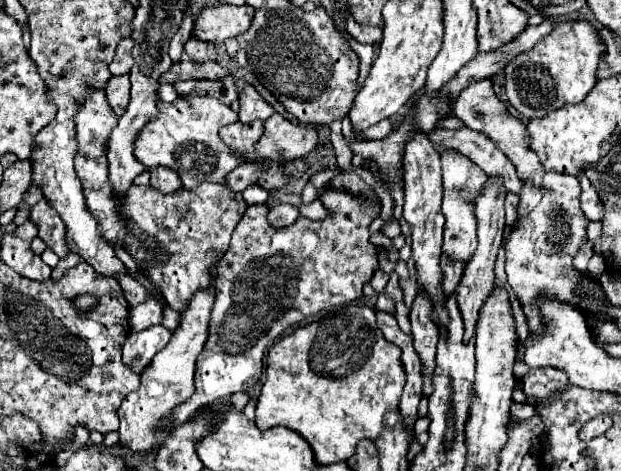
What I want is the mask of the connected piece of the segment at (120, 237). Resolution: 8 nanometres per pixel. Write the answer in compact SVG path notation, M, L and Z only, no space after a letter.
M93 90L73 120L79 142L75 172L83 184L89 212L99 222L101 236L107 242L125 248L125 252L135 258L151 282L159 286L169 308L177 312L187 310L195 290L203 290L211 280L209 266L215 258L209 250L217 250L219 258L225 254L233 228L247 210L243 196L239 192L231 192L225 184L211 182L201 182L191 190L181 186L177 194L163 194L153 186L133 184L125 200L117 200L109 186L107 156L103 150L105 140L117 126L117 116L111 106L107 106L103 90Z

